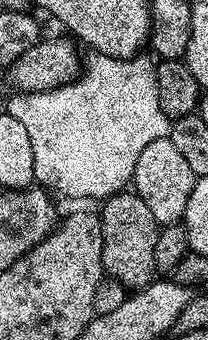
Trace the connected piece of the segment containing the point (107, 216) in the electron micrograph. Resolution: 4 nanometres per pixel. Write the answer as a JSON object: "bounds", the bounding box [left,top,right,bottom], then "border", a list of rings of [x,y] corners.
{"bounds":[99,192,158,288],"border":[[[121,192],[103,199],[99,207],[100,224],[104,228],[102,260],[104,272],[109,278],[117,278],[126,288],[143,288],[153,281],[157,273],[154,248],[158,227],[150,208],[135,192]]]}

